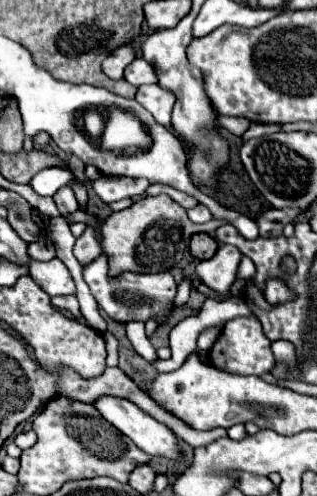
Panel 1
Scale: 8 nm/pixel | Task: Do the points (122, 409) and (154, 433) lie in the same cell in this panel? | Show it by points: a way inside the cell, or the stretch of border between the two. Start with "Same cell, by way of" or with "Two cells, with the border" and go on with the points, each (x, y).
Same cell, by way of (136, 423)

